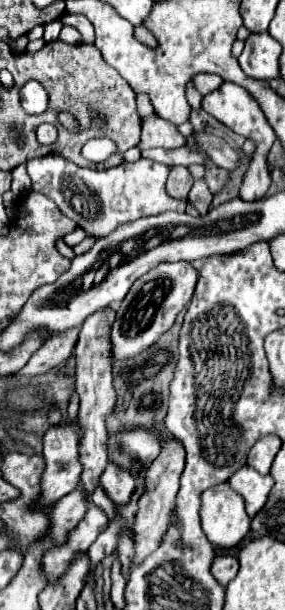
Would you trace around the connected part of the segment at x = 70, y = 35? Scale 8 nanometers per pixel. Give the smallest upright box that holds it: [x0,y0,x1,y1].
[59,24,81,44]

